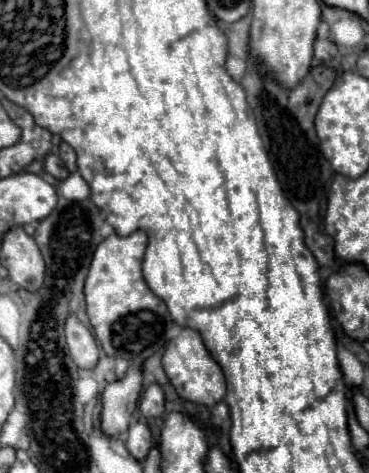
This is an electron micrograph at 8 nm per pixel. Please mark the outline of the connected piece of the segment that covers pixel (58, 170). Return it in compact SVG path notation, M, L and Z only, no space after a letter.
M49 154L49 156L45 158L45 170L47 170L51 176L59 178L59 180L65 180L65 178L69 176L63 160L61 160L57 154Z

